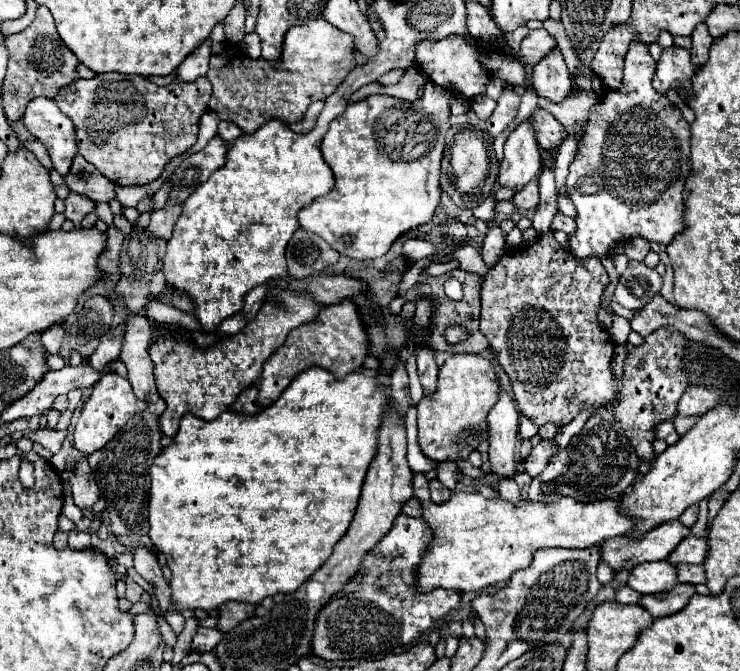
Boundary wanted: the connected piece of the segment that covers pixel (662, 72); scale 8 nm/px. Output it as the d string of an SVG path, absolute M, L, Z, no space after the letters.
M673 46L669 50L663 50L661 54L655 80L653 80L653 88L661 96L667 96L671 90L675 90L681 96L681 100L687 102L691 96L695 96L695 92L691 90L693 74L695 74L695 66L691 64L689 50Z

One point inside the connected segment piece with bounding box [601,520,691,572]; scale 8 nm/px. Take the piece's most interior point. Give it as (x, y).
(620, 553)

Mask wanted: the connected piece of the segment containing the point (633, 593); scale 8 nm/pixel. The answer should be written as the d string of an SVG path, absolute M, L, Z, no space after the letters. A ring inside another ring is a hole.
M623 586L619 592L617 592L617 602L623 602L623 604L637 604L641 600L641 594L629 586Z

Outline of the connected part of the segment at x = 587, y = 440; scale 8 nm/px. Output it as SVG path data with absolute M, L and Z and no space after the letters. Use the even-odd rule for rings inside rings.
M597 414L587 420L583 430L571 438L573 452L563 450L555 460L533 478L527 498L531 502L559 502L563 496L571 496L579 502L597 502L619 498L637 478L641 460L635 454L629 438L621 430L615 414Z

